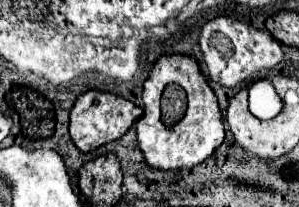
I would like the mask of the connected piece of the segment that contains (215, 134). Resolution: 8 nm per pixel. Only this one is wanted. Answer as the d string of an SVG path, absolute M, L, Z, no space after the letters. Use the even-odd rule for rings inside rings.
M171 55L171 57L161 57L155 63L143 85L143 117L139 119L139 123L135 123L135 129L137 129L137 143L139 149L143 151L145 163L161 171L197 167L205 159L209 159L215 153L215 149L223 143L225 129L223 129L217 97L191 57ZM169 83L177 83L179 87L183 87L187 91L187 101L189 101L189 109L185 117L173 127L165 127L161 123L161 111L159 111L159 99Z

